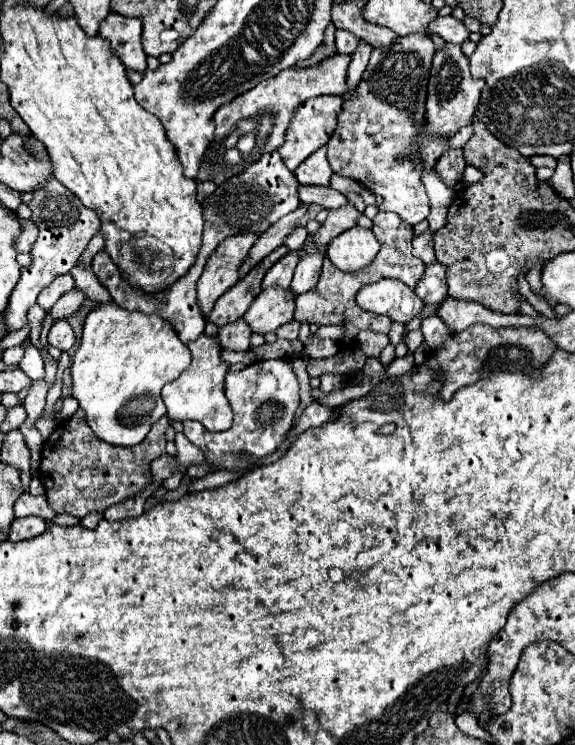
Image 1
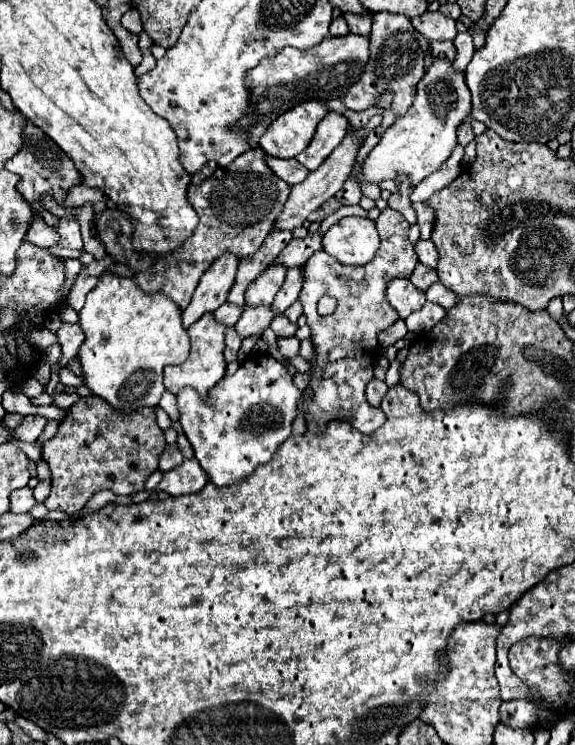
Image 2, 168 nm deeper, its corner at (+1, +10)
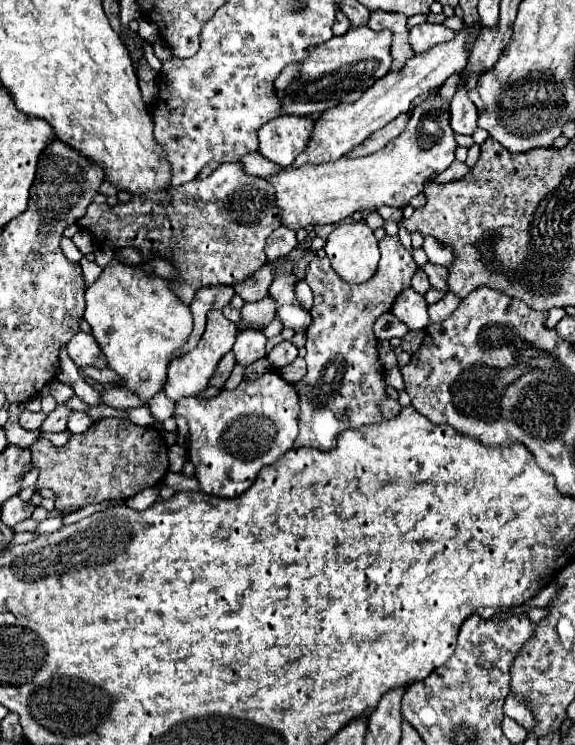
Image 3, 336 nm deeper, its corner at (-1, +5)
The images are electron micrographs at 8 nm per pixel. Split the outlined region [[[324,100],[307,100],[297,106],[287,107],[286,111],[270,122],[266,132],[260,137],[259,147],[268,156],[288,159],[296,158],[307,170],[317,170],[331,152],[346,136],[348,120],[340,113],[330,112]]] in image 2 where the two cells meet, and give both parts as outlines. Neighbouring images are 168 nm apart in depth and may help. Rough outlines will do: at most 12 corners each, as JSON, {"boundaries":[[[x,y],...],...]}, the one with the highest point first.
{"boundaries":[[[307,100],[270,122],[259,147],[296,158],[310,145],[325,102]],[[328,112],[296,159],[317,170],[346,136],[348,120]]]}

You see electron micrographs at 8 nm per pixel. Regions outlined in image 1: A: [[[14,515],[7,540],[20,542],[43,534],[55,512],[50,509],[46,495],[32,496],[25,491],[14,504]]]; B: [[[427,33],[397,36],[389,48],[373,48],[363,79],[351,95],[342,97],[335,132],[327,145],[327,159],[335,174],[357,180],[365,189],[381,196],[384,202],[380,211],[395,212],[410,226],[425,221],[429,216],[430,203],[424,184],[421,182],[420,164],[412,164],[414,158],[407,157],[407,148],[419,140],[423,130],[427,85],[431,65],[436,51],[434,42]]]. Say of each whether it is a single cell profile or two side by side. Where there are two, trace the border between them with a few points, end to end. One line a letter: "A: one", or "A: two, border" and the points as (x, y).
A: two, border (15, 518), (37, 515), (47, 522)
B: one

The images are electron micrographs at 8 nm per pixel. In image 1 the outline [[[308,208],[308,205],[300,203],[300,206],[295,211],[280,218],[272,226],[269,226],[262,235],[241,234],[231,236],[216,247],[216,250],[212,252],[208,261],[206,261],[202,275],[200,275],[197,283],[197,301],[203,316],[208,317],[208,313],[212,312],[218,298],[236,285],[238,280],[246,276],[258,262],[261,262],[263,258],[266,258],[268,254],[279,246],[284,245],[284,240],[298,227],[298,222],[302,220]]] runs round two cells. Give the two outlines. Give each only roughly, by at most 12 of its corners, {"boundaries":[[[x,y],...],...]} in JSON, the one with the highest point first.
{"boundaries":[[[300,203],[259,235],[240,277],[279,246],[298,227],[308,205]],[[231,236],[212,252],[197,283],[208,317],[241,279],[240,265],[258,237]]]}

